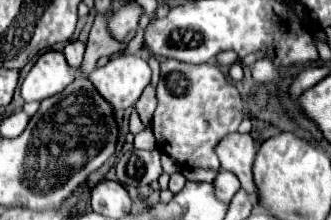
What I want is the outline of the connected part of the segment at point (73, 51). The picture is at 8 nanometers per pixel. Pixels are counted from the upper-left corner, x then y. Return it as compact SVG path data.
M67 42L65 46L65 58L69 62L69 66L73 66L75 70L81 70L81 62L83 62L83 54L85 54L85 44L77 42Z

